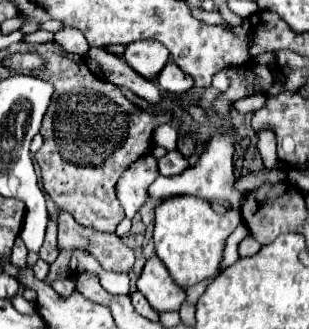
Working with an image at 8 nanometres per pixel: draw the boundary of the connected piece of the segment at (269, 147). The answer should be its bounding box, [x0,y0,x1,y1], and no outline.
[257,131,284,170]

